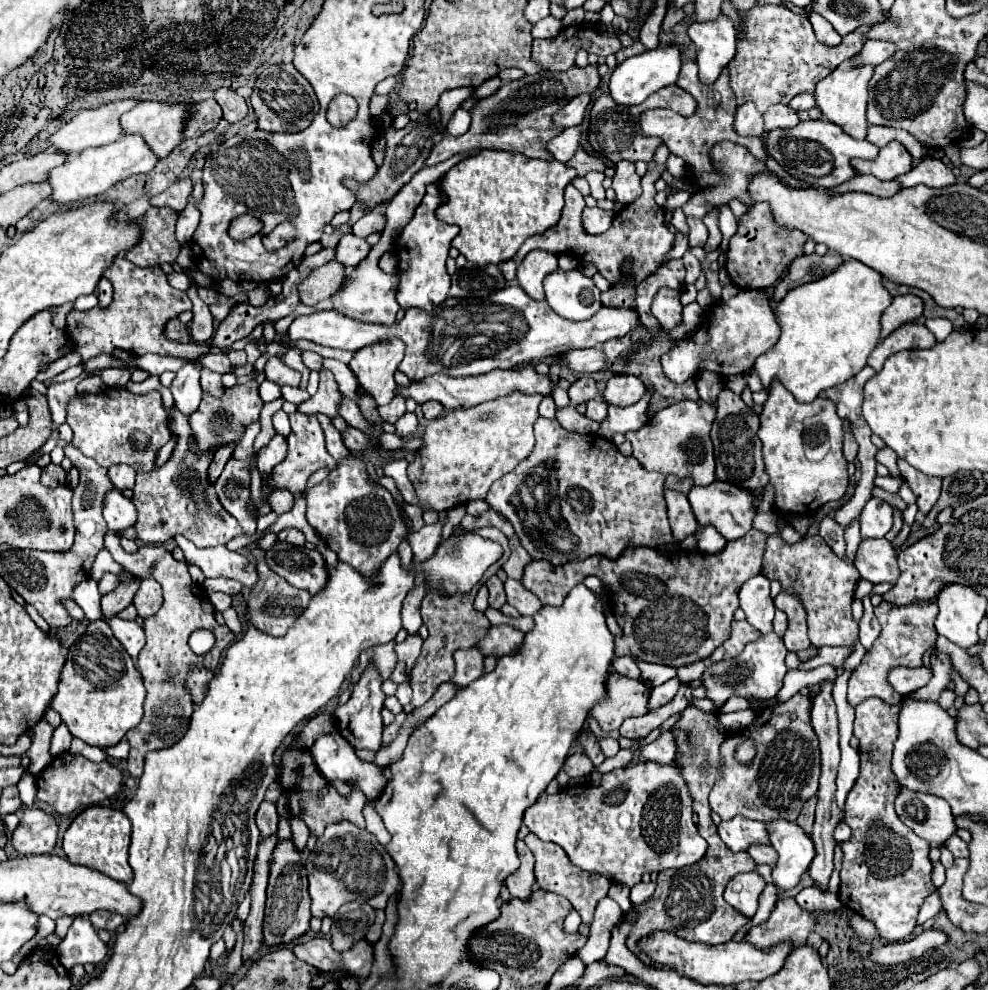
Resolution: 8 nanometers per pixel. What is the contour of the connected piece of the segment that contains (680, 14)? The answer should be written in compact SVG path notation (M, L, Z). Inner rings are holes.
M673 5L668 6L665 18L662 22L662 30L665 32L668 31L677 23L683 21L685 17L687 17L687 15L682 8L678 9Z

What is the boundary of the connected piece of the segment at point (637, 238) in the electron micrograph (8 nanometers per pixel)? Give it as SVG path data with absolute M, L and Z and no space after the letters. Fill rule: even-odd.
M654 163L654 167L642 177L642 195L636 201L632 201L630 205L626 205L622 211L618 211L612 227L606 233L602 233L600 237L592 237L582 231L580 223L582 223L582 212L586 207L584 197L579 191L576 191L574 185L566 185L566 189L564 189L566 205L562 209L560 221L554 227L550 227L550 231L544 231L542 235L534 235L534 237L526 239L522 243L522 247L518 249L516 257L524 259L524 255L534 249L542 249L542 251L556 253L556 255L558 253L566 253L566 255L574 255L574 257L580 255L582 261L594 265L598 269L598 273L610 281L610 285L618 285L626 279L622 265L626 259L630 259L632 267L628 269L628 277L630 277L630 281L634 281L638 285L640 281L650 277L660 267L662 257L672 249L672 243L674 243L674 233L664 223L664 211L654 201L654 195L656 195L654 183L662 177L664 171L666 171L666 165Z

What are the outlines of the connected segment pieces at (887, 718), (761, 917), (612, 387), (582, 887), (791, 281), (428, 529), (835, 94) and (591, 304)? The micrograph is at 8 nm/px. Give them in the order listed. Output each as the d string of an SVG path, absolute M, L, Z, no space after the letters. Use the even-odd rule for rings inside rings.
M872 697L856 707L854 737L860 741L860 777L848 793L844 821L852 829L850 841L862 845L842 843L844 861L838 897L842 905L872 921L884 943L900 943L908 939L916 927L920 905L936 891L930 879L932 863L928 859L928 843L916 837L914 831L910 831L898 815L894 815L894 799L900 785L892 775L890 755L896 735L898 705L888 705L882 699Z
M768 885L764 891L762 891L762 895L760 895L760 899L758 899L758 911L756 911L756 915L752 917L752 923L750 925L762 925L768 917L770 917L770 913L772 913L772 909L774 909L774 905L776 905L776 899L778 899L778 891L774 891L774 885Z
M614 375L606 383L604 399L608 403L626 407L626 405L638 403L644 393L646 393L646 385L638 377L634 377L634 375Z
M528 833L524 841L526 841L526 845L530 847L530 851L536 857L536 883L538 883L538 887L544 889L544 891L552 891L556 895L566 897L572 903L572 907L582 915L582 923L590 925L598 901L602 897L606 897L606 893L608 893L610 881L608 879L596 879L594 873L582 871L576 865L572 865L570 859L568 859L568 855L564 853L564 849L560 845L546 843L546 841L534 837L532 833Z
M826 253L826 255L804 255L802 259L796 259L790 267L790 271L780 279L780 283L774 289L774 301L780 301L790 289L810 283L810 281L818 281L826 275L830 275L832 271L838 269L838 265L842 265L844 259L836 253Z
M440 513L438 523L424 525L420 531L412 531L408 535L408 541L410 541L412 551L414 551L416 565L424 563L426 557L430 557L436 551L440 539L442 539L442 525L444 525L444 521L446 521L446 513Z
M852 59L842 63L836 71L832 71L826 79L822 79L814 91L816 107L822 111L824 119L840 125L850 137L854 139L866 139L868 133L868 121L866 121L866 87L872 75L872 65L866 67L854 67Z
M556 269L544 279L544 291L548 305L564 319L570 321L586 321L598 309L600 289L592 283L590 277L580 271L560 271Z

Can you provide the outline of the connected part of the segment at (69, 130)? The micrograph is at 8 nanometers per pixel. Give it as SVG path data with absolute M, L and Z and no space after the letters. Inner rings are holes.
M126 99L80 111L76 117L64 123L64 129L58 129L48 141L66 155L82 153L88 147L108 145L122 135L120 115L132 109L136 103L138 99Z

